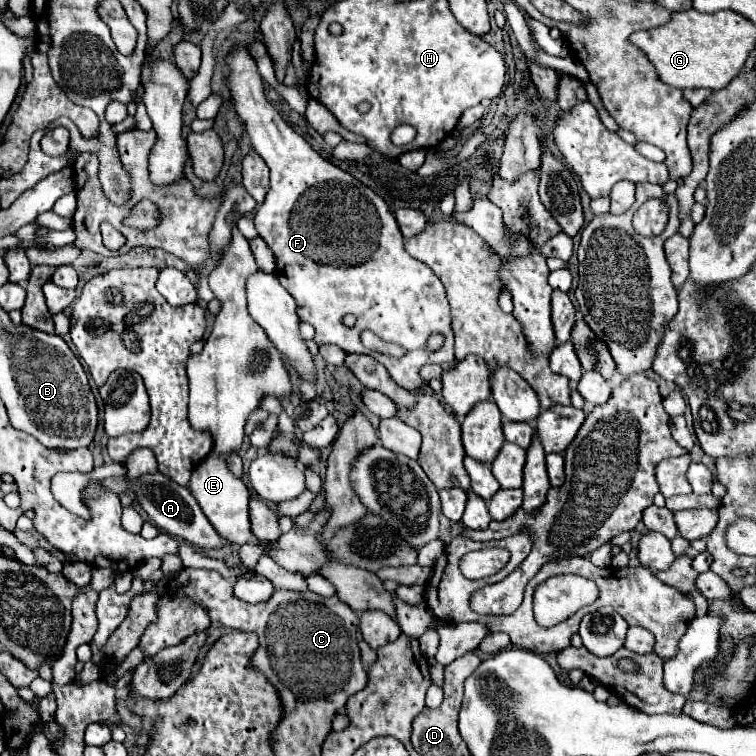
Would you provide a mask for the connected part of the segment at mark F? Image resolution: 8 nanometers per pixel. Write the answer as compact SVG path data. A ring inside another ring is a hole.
M235 45L229 49L229 53L225 55L225 65L229 67L227 87L235 111L241 123L245 125L253 149L263 157L263 161L271 169L271 189L263 205L259 205L255 211L255 227L275 253L275 275L295 299L297 315L301 317L301 321L313 325L313 341L317 345L337 345L345 353L371 355L387 367L393 381L397 381L397 385L401 385L403 389L423 389L427 385L427 381L423 381L419 375L419 369L423 365L449 365L455 361L453 331L449 325L449 305L439 277L425 263L413 259L403 249L403 235L399 231L395 215L389 211L389 205L375 191L351 177L347 171L335 167L331 161L317 155L311 145L281 119L277 109L265 99L263 79L257 71L257 63L243 45ZM347 313L353 313L357 317L357 323L351 329L341 323L343 315ZM365 329L369 329L387 343L397 343L405 347L407 353L403 357L393 357L363 347L361 333ZM433 333L441 333L445 337L439 351L427 351L427 339Z

